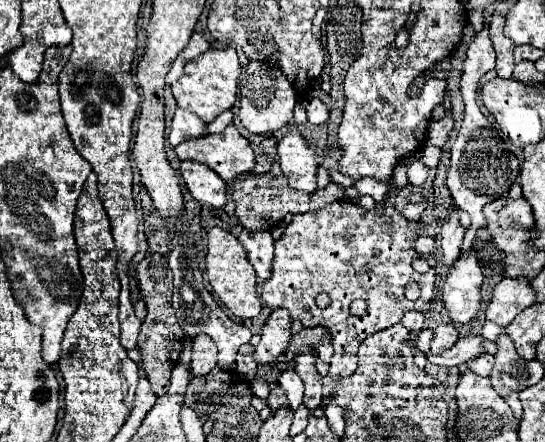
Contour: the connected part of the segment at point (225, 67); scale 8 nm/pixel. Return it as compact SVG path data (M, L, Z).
M211 48L203 56L187 62L183 76L171 86L177 106L183 110L195 112L207 124L213 122L221 112L229 110L235 104L239 92L240 72L237 52L233 48L227 48L227 50Z

